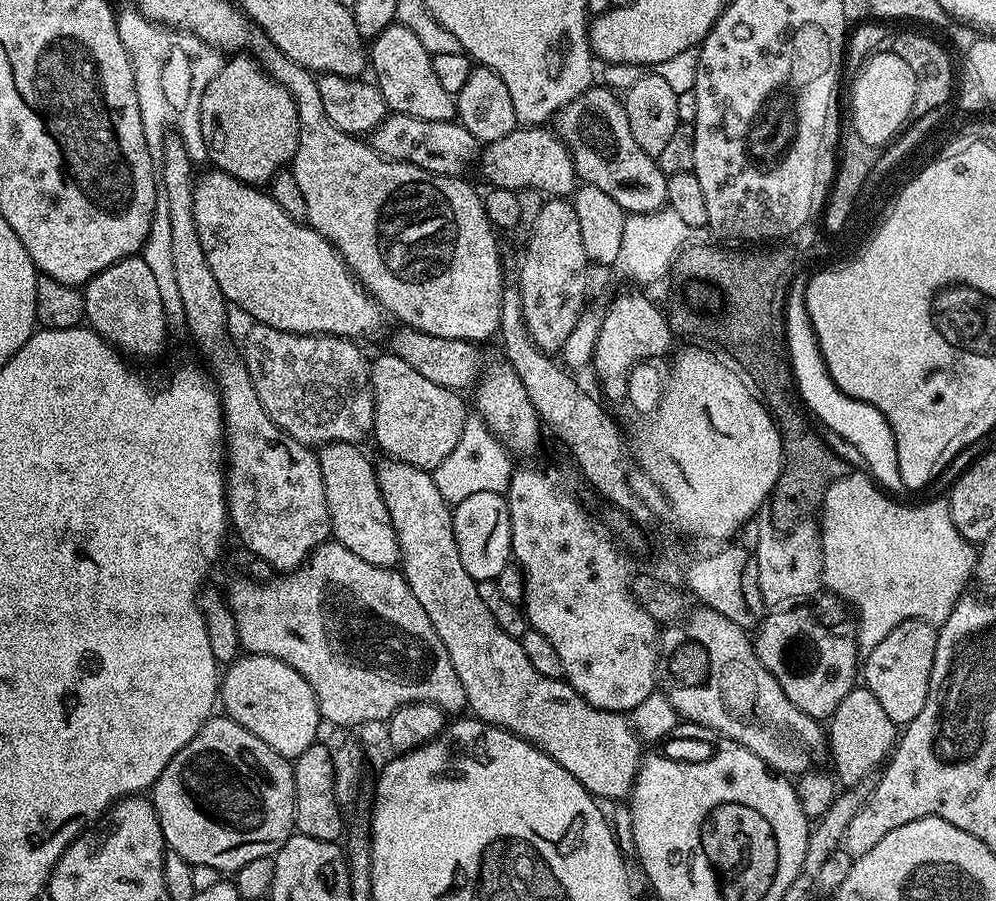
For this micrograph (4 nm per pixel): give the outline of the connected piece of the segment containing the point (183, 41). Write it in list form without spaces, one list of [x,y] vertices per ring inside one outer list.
[[[132,6],[117,15],[116,25],[118,38],[122,38],[122,46],[126,46],[128,57],[132,59],[136,91],[146,96],[148,92],[154,103],[160,104],[164,100],[165,106],[172,108],[176,115],[174,128],[184,141],[184,149],[193,161],[203,161],[206,149],[200,125],[200,103],[206,86],[210,86],[210,78],[218,74],[222,63],[221,53],[193,32],[181,32],[178,28],[155,24]]]

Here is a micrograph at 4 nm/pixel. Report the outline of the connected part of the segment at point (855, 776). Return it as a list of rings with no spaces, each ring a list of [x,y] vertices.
[[[857,686],[838,702],[834,714],[826,724],[826,744],[832,748],[832,764],[836,767],[834,776],[845,789],[852,789],[856,783],[869,779],[872,771],[879,769],[893,751],[898,740],[898,725],[887,716],[886,710],[870,690]]]

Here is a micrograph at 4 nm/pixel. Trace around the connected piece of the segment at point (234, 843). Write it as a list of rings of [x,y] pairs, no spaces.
[[[223,714],[209,718],[191,742],[170,758],[166,770],[162,770],[150,789],[150,799],[162,826],[165,845],[182,854],[188,864],[214,866],[222,874],[235,874],[253,858],[275,857],[296,826],[292,760],[270,750],[262,738],[254,738],[250,730]]]

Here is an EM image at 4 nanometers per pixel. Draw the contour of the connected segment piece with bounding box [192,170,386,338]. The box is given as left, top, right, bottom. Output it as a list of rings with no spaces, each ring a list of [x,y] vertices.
[[[211,170],[204,177],[195,181],[192,194],[194,202],[194,226],[198,226],[198,242],[202,242],[202,250],[206,250],[206,262],[210,262],[210,270],[214,273],[214,278],[218,278],[218,286],[222,290],[225,301],[229,305],[241,308],[244,312],[249,312],[253,316],[256,324],[265,324],[274,330],[283,332],[293,332],[303,336],[339,336],[341,338],[360,338],[356,336],[372,336],[386,321],[386,313],[375,300],[369,296],[364,285],[352,275],[348,268],[348,263],[340,257],[340,252],[322,234],[318,234],[307,223],[290,218],[278,202],[272,200],[267,191],[251,184],[241,184],[233,176],[229,176],[223,170]]]

